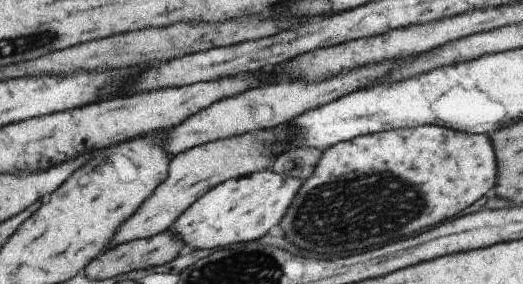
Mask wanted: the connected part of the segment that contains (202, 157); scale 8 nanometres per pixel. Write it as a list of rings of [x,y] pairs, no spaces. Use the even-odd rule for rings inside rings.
[[[276,127],[274,131],[254,131],[248,135],[238,135],[230,139],[220,139],[214,143],[206,143],[200,147],[192,147],[184,153],[178,153],[172,157],[168,167],[168,179],[154,189],[154,193],[140,205],[140,209],[128,218],[124,225],[118,227],[106,249],[130,240],[137,240],[155,236],[160,232],[166,232],[171,223],[184,211],[192,201],[196,201],[202,193],[212,189],[214,185],[226,181],[250,175],[252,171],[261,172],[270,169],[275,159],[272,147],[280,145],[280,152],[284,150],[284,141],[288,137],[282,137],[288,133],[282,133],[282,127]]]

